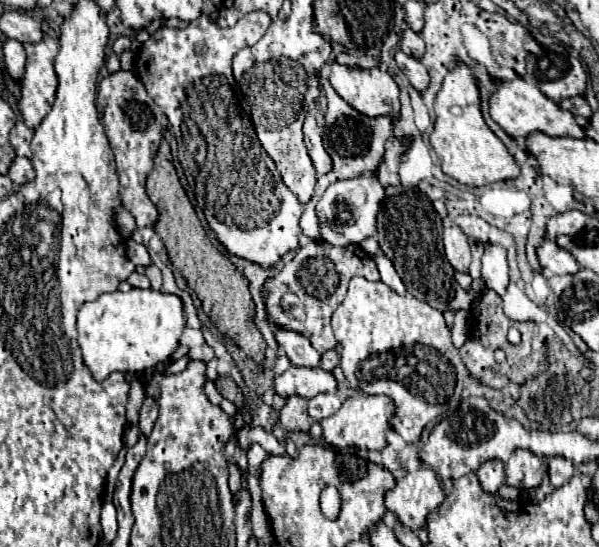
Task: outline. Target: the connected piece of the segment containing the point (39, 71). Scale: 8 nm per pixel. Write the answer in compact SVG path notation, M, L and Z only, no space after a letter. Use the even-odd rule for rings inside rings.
M43 35L39 43L25 43L23 49L27 53L27 63L25 63L25 73L21 77L21 97L17 101L17 107L21 111L25 125L29 129L35 129L49 113L49 107L53 105L53 99L55 99L57 77L53 71L53 59L57 55L57 39L53 39L51 35Z

